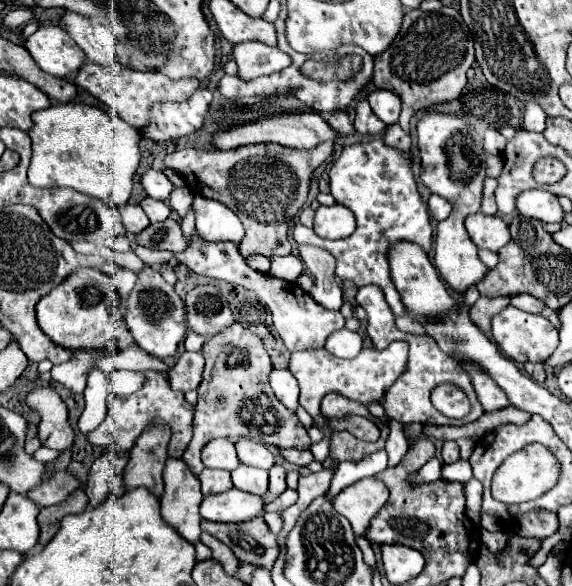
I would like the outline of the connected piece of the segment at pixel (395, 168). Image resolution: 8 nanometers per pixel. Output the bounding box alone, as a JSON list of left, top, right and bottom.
[292,137,432,315]

